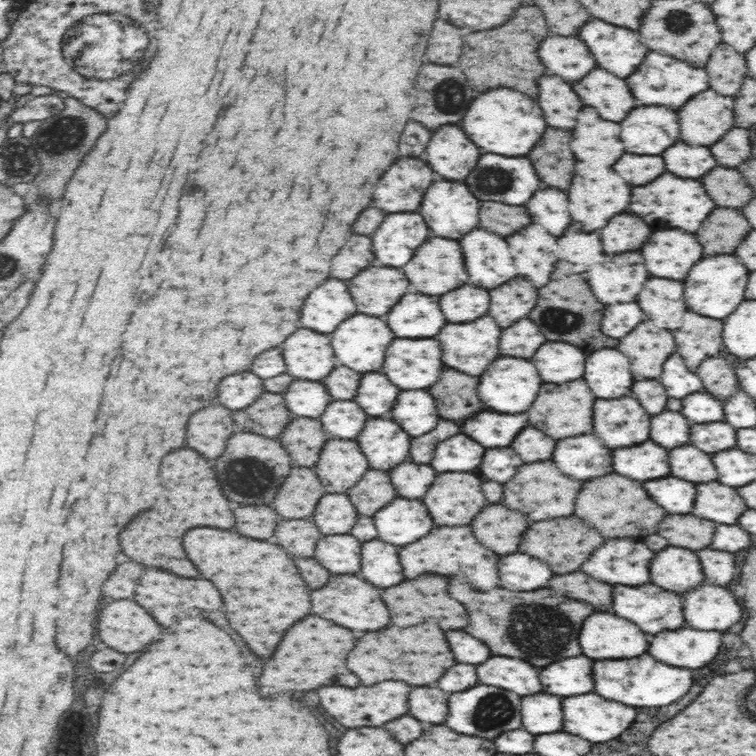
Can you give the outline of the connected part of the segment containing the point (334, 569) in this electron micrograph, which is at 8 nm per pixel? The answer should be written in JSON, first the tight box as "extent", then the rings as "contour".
{"extent":[316,533,362,574],"contour":[[[350,533],[323,535],[316,546],[316,560],[332,574],[356,574],[360,571],[362,543]]]}

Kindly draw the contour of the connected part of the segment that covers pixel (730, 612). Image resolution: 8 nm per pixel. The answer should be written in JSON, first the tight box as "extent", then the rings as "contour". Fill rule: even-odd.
{"extent":[684,586,742,630],"contour":[[[700,586],[684,594],[684,616],[696,630],[728,630],[742,618],[742,606],[722,586]]]}

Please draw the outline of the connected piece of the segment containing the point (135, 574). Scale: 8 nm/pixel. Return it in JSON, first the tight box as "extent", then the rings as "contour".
{"extent":[104,562,144,600],"contour":[[[136,562],[120,564],[118,570],[112,574],[112,578],[108,578],[108,582],[104,582],[104,594],[114,598],[114,600],[134,596],[142,574],[144,574],[142,564],[136,564]]]}

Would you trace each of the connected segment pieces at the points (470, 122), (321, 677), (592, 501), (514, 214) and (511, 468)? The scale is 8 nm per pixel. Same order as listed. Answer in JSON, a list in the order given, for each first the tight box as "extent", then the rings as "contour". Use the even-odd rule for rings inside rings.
[{"extent":[460,88,546,156],"contour":[[[498,88],[476,98],[472,106],[468,106],[468,112],[462,118],[460,126],[468,134],[468,138],[484,152],[502,156],[526,156],[540,142],[546,130],[546,120],[536,100],[530,100],[516,90]]]},{"extent":[260,616,360,692],"contour":[[[306,616],[304,620],[296,622],[292,630],[288,630],[278,646],[278,650],[268,658],[268,662],[262,668],[260,676],[260,688],[264,692],[308,692],[316,690],[320,686],[360,686],[360,680],[356,674],[352,674],[346,668],[346,656],[356,644],[356,636],[352,630],[346,630],[342,626],[336,626],[334,622],[316,618],[316,616]]]},{"extent":[576,474,666,538],"contour":[[[608,474],[604,478],[584,482],[580,496],[576,498],[576,516],[594,524],[594,528],[606,538],[638,538],[636,534],[654,532],[656,524],[666,516],[666,510],[646,494],[642,482],[634,482],[622,474]]]},{"extent":[480,202,532,236],"contour":[[[484,202],[480,210],[480,228],[492,230],[500,236],[510,236],[532,220],[524,206],[506,206],[502,202]]]},{"extent":[480,448,520,484],"contour":[[[512,448],[488,450],[480,464],[480,472],[484,474],[484,478],[500,484],[512,480],[518,468],[520,468],[520,456]]]}]

